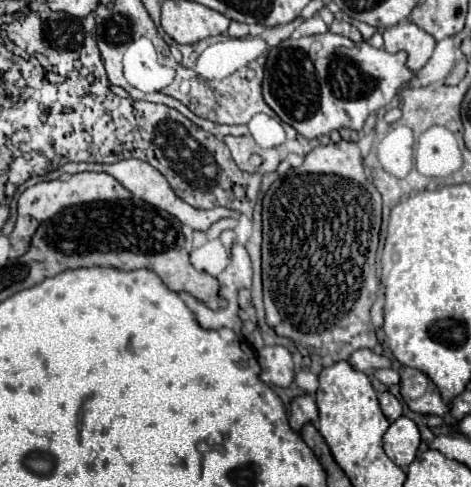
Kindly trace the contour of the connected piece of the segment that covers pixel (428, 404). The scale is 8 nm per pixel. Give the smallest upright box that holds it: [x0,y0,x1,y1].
[407,387,449,415]

